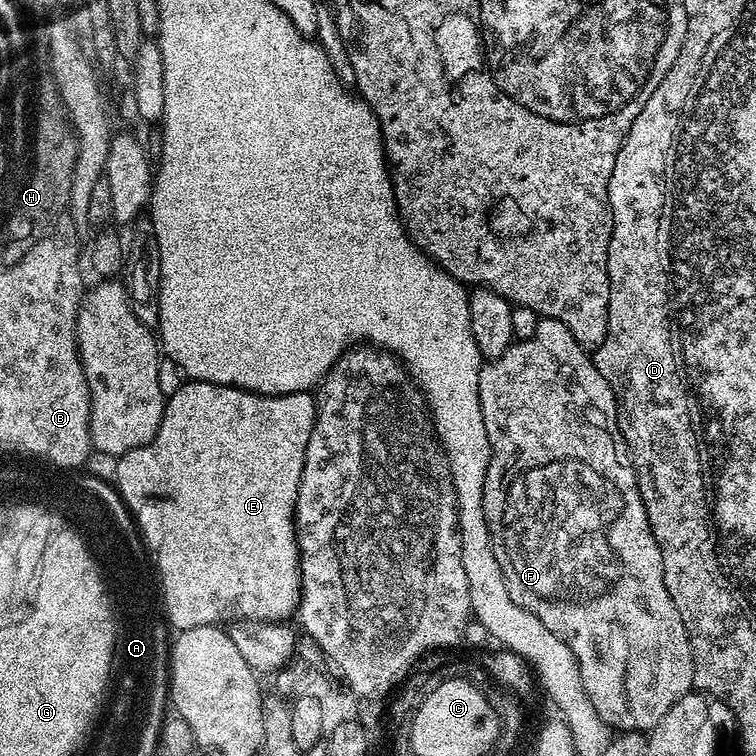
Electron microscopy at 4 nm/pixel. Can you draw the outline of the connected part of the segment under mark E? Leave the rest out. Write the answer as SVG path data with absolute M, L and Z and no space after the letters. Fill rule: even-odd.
M188 380L177 390L176 393L167 397L164 405L164 413L162 414L162 422L158 434L154 434L154 438L150 442L146 442L146 446L138 446L134 450L130 450L124 456L119 457L115 461L116 464L116 480L114 479L114 487L119 493L121 499L124 500L125 506L129 509L132 519L146 545L147 551L154 557L154 568L160 571L159 591L164 591L164 611L167 623L173 629L185 632L191 628L198 626L206 626L207 624L223 625L223 620L227 622L238 620L258 620L261 622L284 622L287 616L297 611L300 603L300 547L296 544L296 503L298 502L298 486L302 482L302 466L306 458L306 442L310 442L310 434L314 428L316 421L316 397L312 392L295 392L294 394L282 394L281 396L263 396L257 392L251 392L245 388L235 388L234 386L222 386L214 382L202 382L201 380Z

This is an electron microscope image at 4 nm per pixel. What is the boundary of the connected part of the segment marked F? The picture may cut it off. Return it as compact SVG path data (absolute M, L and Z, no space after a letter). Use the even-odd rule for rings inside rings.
M540 318L535 321L536 329L525 340L517 339L497 360L487 361L481 367L478 378L478 398L482 410L482 422L486 422L486 434L490 438L490 466L486 470L486 486L482 506L486 514L486 526L490 530L490 542L494 546L494 558L498 558L498 566L502 566L502 574L506 578L506 590L510 590L510 598L518 602L530 614L534 614L546 626L546 630L554 630L570 650L574 650L574 658L578 658L578 666L582 674L582 686L586 686L586 694L590 702L594 702L594 710L598 710L598 718L606 722L608 727L617 733L640 732L651 733L653 728L666 718L666 712L674 702L678 702L687 692L693 691L694 662L690 638L686 634L686 626L680 617L680 611L674 606L674 598L670 598L670 590L664 585L664 567L662 554L658 550L658 542L648 525L646 506L642 502L642 494L636 485L636 469L632 466L632 458L628 451L628 443L620 430L618 415L618 398L614 390L598 374L595 359L589 349L584 348L562 326L562 322Z

